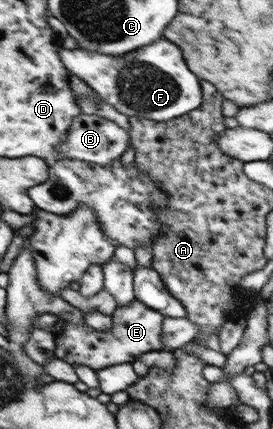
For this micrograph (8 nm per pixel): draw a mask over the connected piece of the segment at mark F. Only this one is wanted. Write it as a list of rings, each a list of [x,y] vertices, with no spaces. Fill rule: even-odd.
[[[161,38],[145,47],[130,51],[120,56],[105,55],[98,51],[87,51],[81,48],[73,50],[63,46],[58,49],[59,57],[69,71],[93,88],[105,103],[112,105],[119,113],[129,117],[169,121],[197,109],[202,102],[200,79],[187,67],[182,50],[168,39]]]

